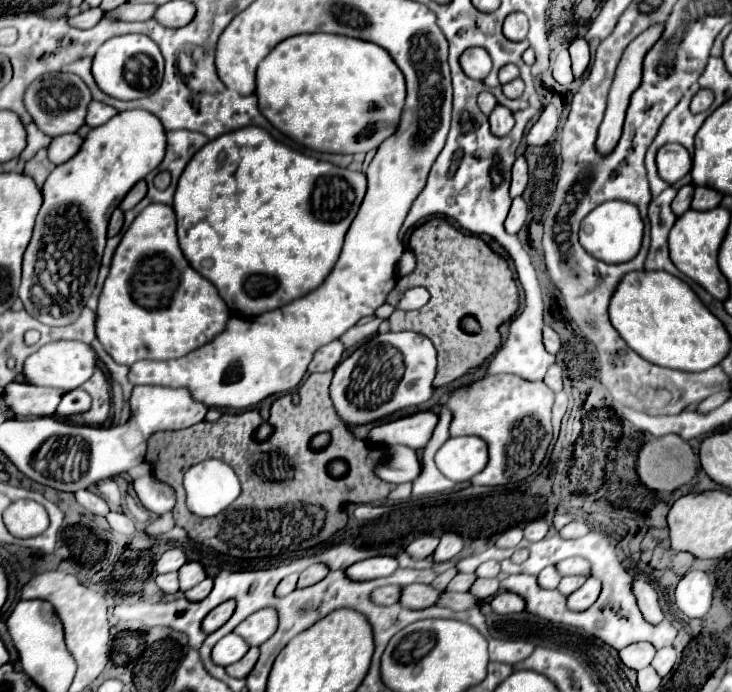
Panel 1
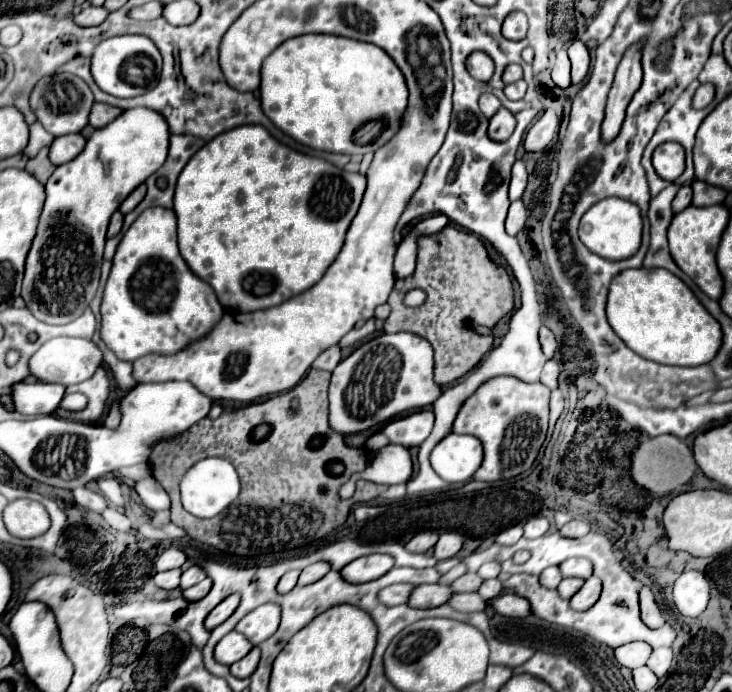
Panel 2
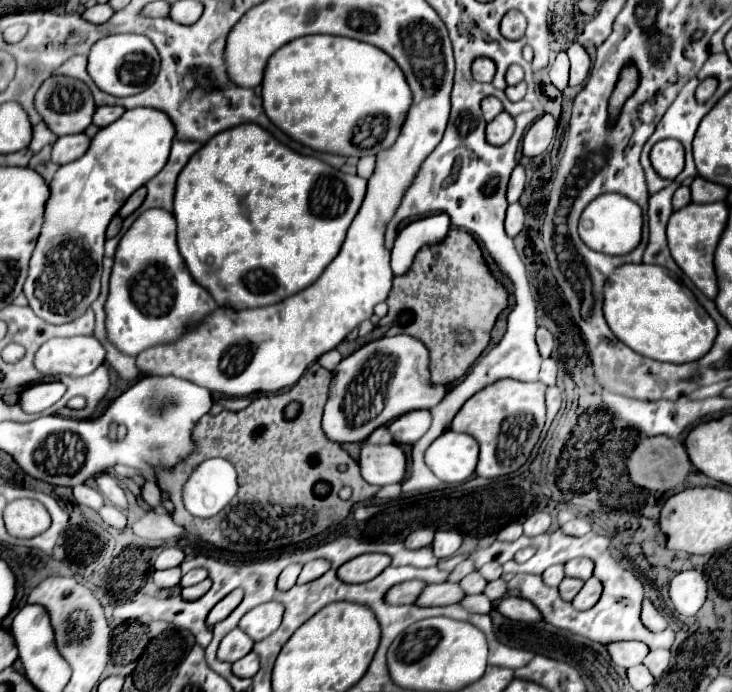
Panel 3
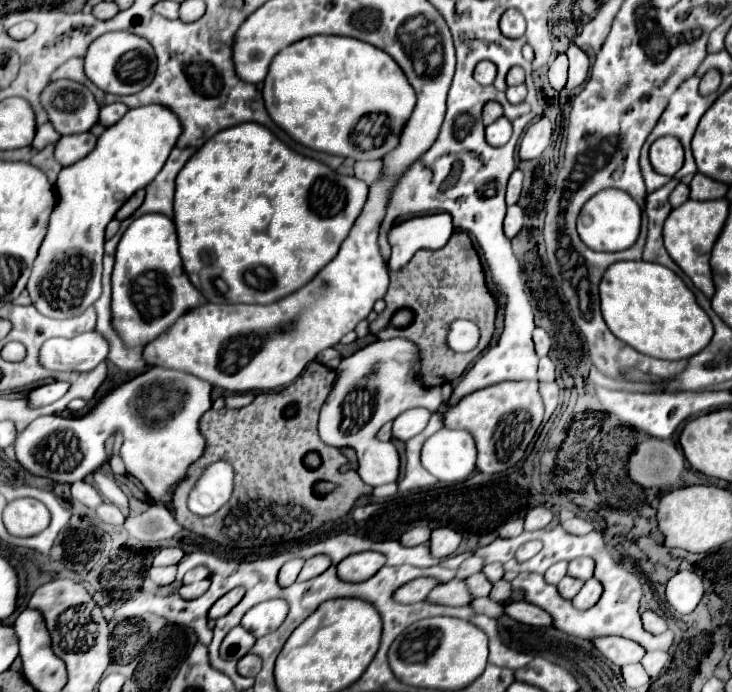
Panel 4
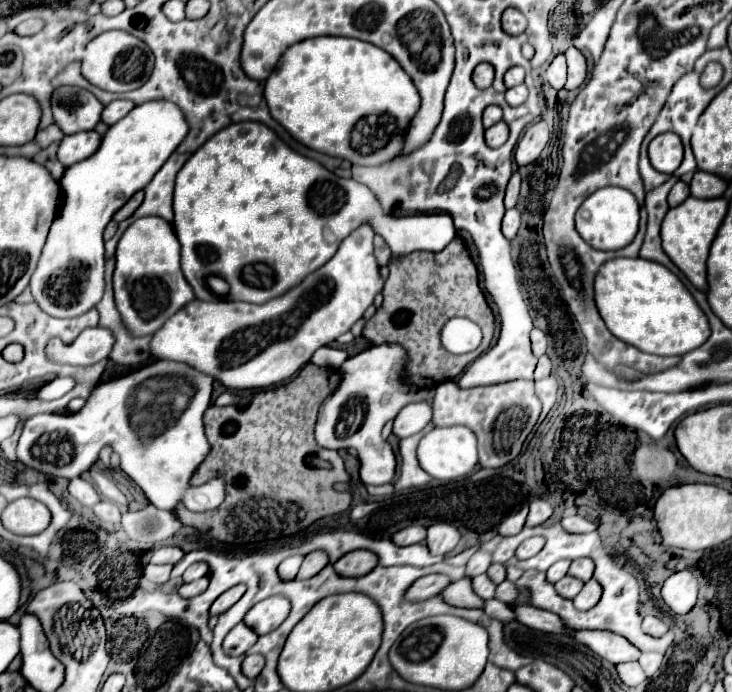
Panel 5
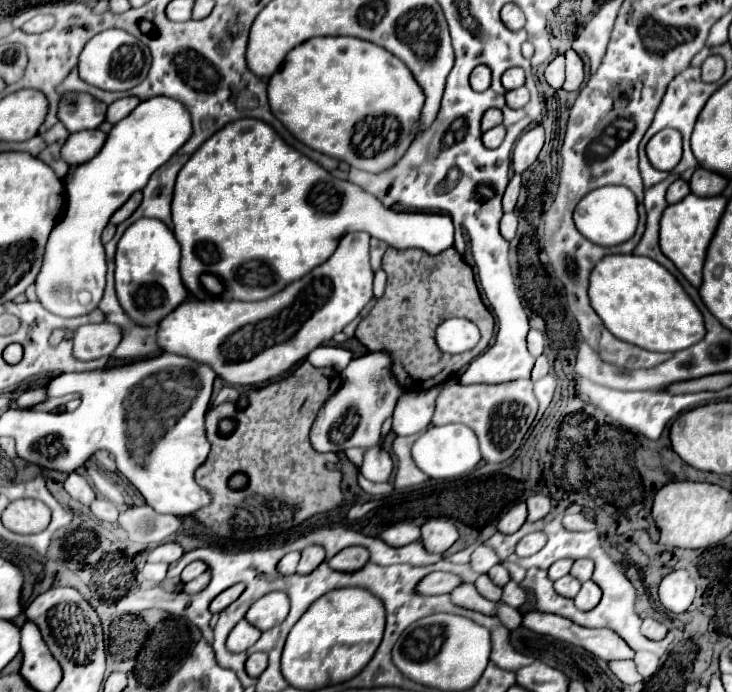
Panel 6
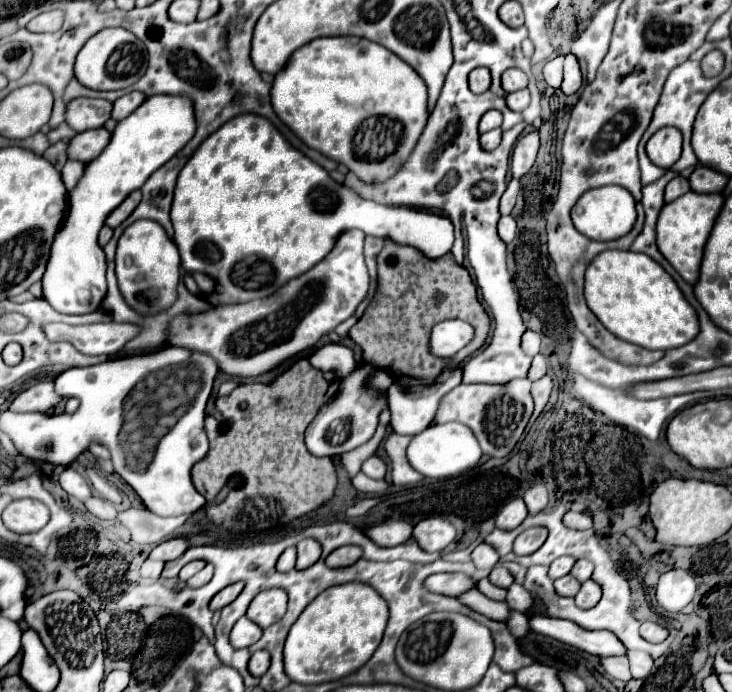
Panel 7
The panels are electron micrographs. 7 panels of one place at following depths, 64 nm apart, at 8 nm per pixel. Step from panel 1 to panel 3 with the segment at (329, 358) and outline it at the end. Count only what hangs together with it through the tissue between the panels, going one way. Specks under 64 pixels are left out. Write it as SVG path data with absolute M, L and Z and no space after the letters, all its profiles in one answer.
M330 350L330 352L326 352L326 354L322 354L322 356L318 358L318 364L320 364L322 368L326 368L326 370L332 372L332 370L338 366L340 360L342 360L340 352L338 352L338 350Z

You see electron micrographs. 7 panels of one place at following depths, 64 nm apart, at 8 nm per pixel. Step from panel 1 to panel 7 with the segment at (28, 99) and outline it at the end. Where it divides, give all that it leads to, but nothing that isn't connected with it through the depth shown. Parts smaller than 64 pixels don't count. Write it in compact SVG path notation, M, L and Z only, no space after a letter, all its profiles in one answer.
M74 98L66 104L66 124L74 132L84 132L92 128L102 128L102 124L110 118L112 102L96 100L96 98Z

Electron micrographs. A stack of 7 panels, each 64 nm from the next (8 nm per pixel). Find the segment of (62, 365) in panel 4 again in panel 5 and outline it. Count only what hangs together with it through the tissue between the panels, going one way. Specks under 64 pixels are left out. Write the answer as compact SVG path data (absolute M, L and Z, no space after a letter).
M88 328L72 344L64 344L60 338L46 344L48 360L62 366L92 366L108 358L110 350L112 334L104 328Z

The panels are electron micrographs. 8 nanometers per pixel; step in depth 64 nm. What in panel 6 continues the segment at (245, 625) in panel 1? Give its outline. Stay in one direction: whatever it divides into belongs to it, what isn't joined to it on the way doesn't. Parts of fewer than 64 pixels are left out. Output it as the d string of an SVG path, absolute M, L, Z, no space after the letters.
M270 592L268 596L262 596L250 606L250 610L246 612L246 620L254 624L260 632L266 632L282 624L288 612L290 612L288 596L284 596L284 592Z

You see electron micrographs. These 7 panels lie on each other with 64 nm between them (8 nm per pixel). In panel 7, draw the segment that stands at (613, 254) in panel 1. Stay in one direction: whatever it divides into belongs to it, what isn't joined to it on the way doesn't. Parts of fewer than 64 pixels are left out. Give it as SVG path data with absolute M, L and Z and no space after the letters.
M600 186L594 190L588 190L572 208L572 222L578 232L584 236L598 240L598 242L608 242L608 240L618 240L626 236L634 222L636 222L636 202L634 196L622 188L622 186Z

